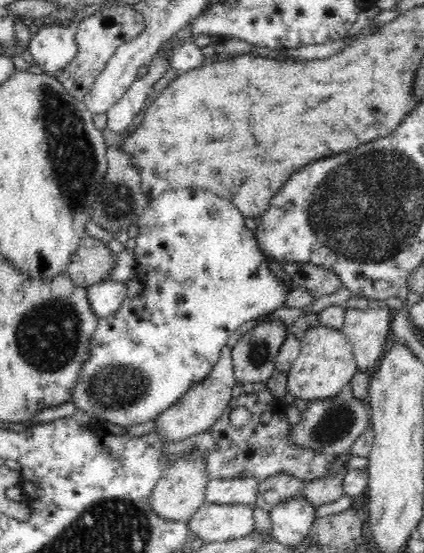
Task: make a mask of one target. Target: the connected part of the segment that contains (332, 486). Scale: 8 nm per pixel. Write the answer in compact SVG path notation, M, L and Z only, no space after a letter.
M335 458L333 459L333 471L335 472L329 475L329 477L321 477L321 479L315 479L315 481L304 482L302 495L313 508L337 502L344 495L342 483L344 474L349 470L347 470L347 466L339 458Z

